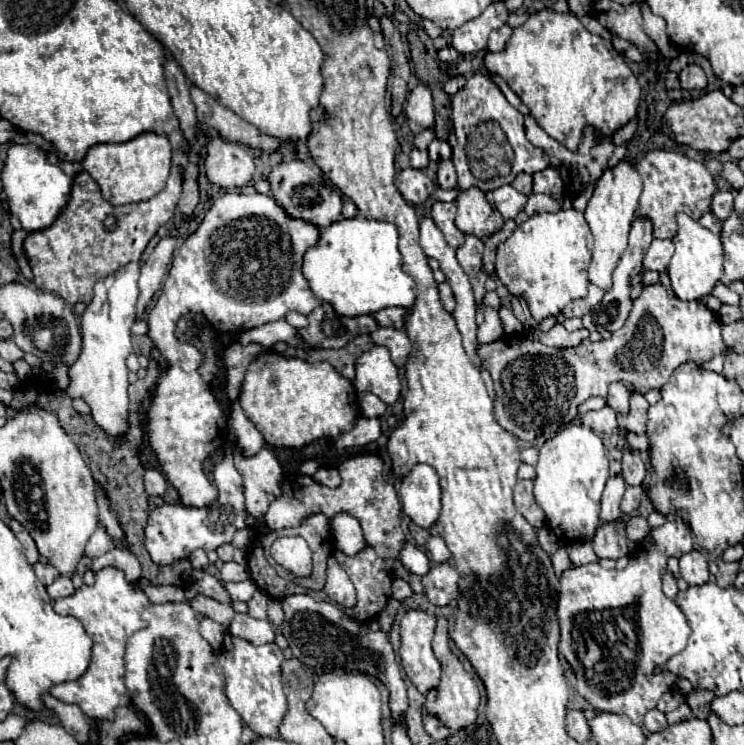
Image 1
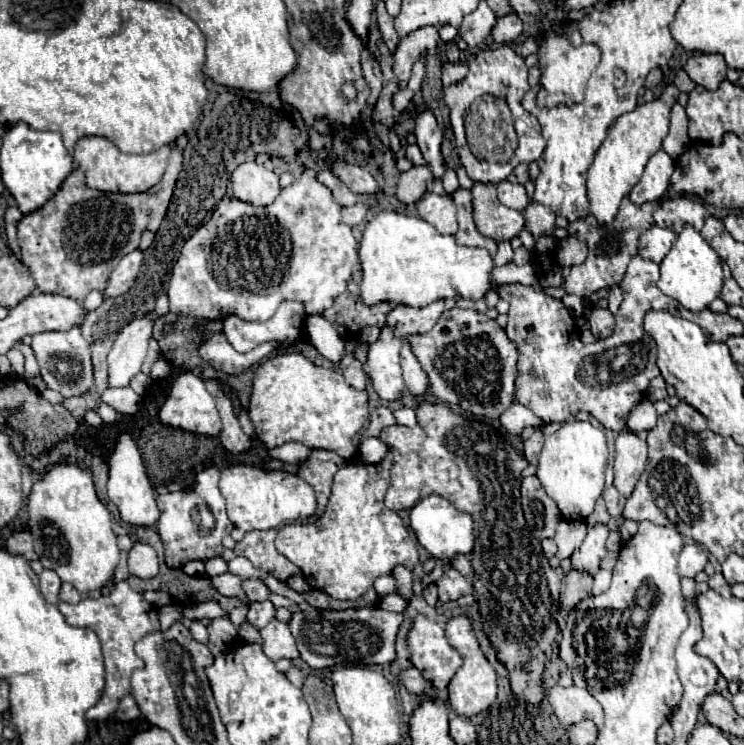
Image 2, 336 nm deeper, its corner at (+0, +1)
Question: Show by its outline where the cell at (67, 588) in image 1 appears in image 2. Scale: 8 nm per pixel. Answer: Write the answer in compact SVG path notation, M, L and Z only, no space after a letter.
M64 583L62 589L60 589L60 601L66 601L66 603L78 603L82 599L82 595L74 589L74 585L70 583Z

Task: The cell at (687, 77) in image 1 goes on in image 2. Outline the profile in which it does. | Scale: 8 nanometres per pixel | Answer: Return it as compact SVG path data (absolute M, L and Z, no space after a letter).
M696 53L688 59L684 71L694 83L714 91L726 79L726 61L718 53Z

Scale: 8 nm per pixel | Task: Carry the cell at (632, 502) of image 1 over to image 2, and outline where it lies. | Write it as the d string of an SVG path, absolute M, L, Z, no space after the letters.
M606 487L604 493L602 493L604 501L606 501L606 509L610 513L610 517L620 517L622 515L622 509L624 509L624 503L626 503L626 497L622 497L616 487Z

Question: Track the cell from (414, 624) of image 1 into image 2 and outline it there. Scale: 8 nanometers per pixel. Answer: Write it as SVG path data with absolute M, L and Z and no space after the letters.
M418 615L410 629L408 649L412 665L438 691L444 691L454 673L462 667L462 657L448 643L444 629L438 623L428 621L424 615Z

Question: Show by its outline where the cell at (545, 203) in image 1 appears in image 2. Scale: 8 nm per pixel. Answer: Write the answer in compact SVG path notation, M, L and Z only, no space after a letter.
M530 203L524 209L524 217L526 217L526 229L532 233L534 239L538 237L546 237L554 231L554 211L546 205L540 203Z

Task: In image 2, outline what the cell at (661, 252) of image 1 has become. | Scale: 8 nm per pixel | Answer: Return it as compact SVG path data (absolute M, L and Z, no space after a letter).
M654 225L640 237L638 251L644 259L660 263L666 257L666 253L670 251L670 247L674 245L674 241L676 241L676 233L672 229L662 229L662 227Z

